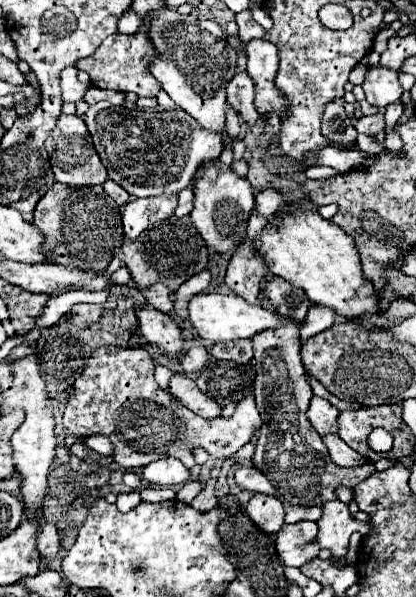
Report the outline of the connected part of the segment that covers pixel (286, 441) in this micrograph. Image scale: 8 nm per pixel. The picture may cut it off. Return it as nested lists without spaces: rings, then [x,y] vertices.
[[[287,323],[279,329],[269,329],[253,339],[255,347],[255,399],[263,425],[255,441],[253,463],[269,479],[269,483],[293,505],[317,505],[335,499],[335,489],[345,485],[353,489],[363,477],[369,477],[375,469],[367,461],[361,467],[339,467],[331,461],[319,433],[307,421],[307,407],[313,397],[307,373],[301,363],[301,337],[295,323]]]

